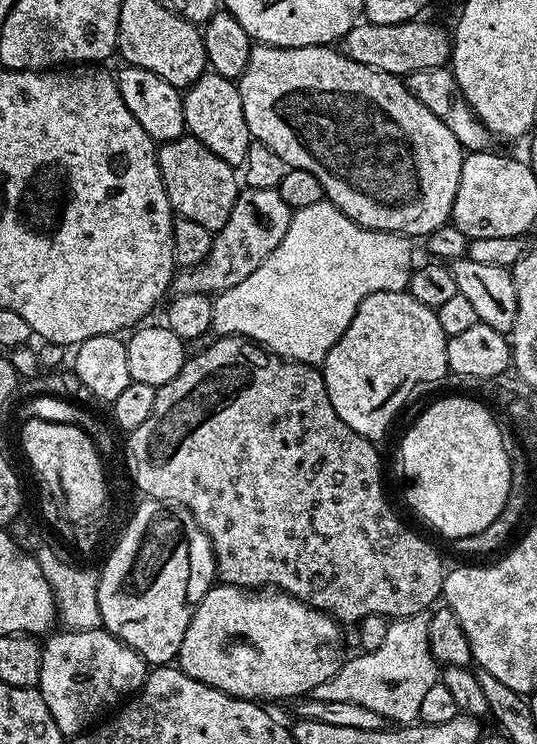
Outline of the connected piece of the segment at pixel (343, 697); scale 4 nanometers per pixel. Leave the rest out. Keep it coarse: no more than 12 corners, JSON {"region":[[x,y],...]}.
{"region":[[430,615],[393,619],[380,648],[314,693],[400,726],[438,682]]}

